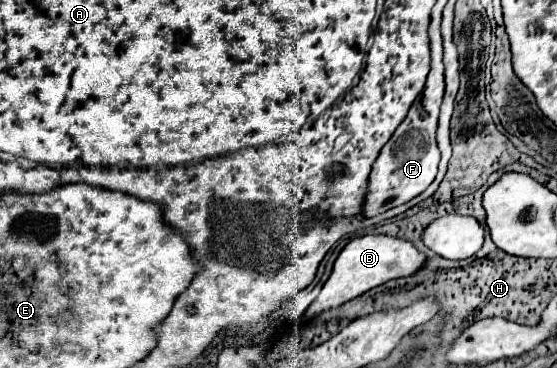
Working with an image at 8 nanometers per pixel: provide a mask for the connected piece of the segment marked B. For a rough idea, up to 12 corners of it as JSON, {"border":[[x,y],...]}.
{"border":[[391,236],[355,238],[335,260],[305,312],[363,296],[427,266],[427,256]]}

